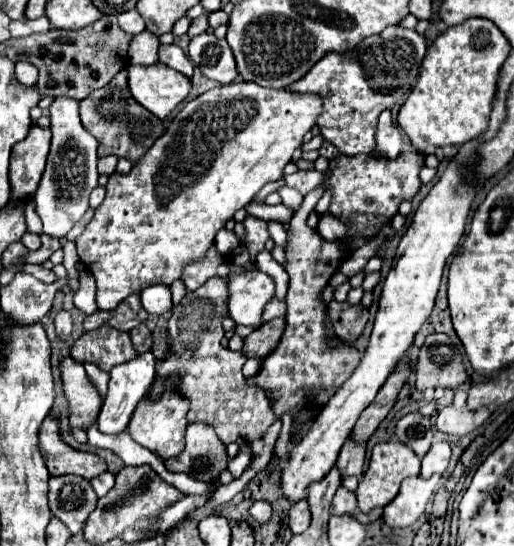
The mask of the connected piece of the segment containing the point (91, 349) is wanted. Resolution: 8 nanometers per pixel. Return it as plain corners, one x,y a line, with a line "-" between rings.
101,326
99,330
85,332
71,346
71,356
77,362
95,362
101,370
109,372
113,366
123,364
135,356
129,334
119,332
111,326

